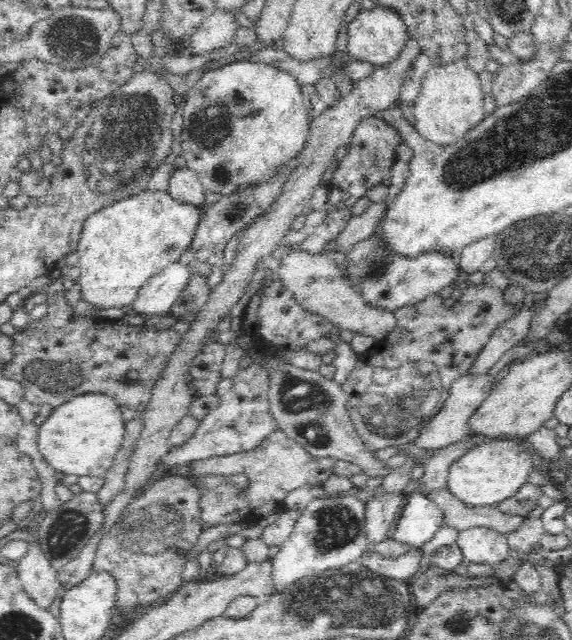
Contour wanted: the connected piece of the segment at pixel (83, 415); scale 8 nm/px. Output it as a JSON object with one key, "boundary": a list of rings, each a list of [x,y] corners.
{"boundary":[[[103,393],[76,394],[53,407],[49,417],[37,426],[37,450],[53,471],[64,475],[105,478],[121,447],[125,422],[120,406]]]}

